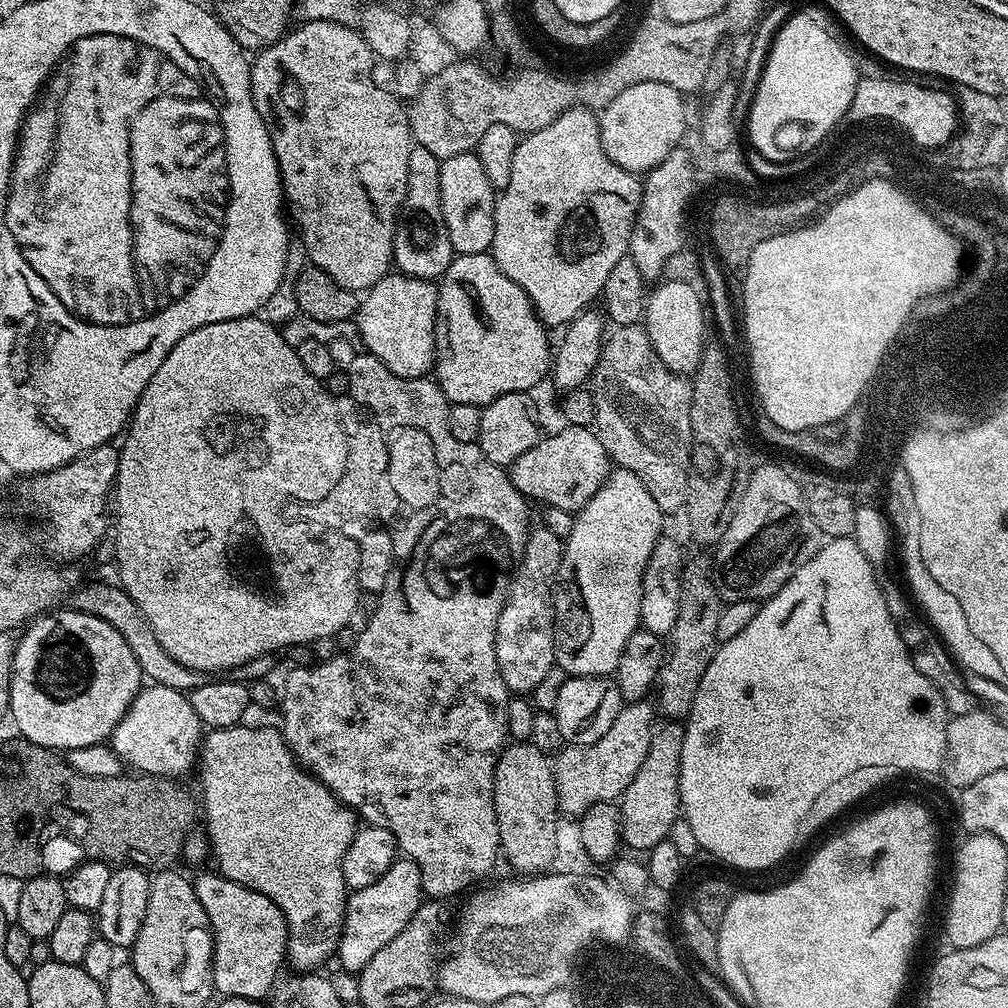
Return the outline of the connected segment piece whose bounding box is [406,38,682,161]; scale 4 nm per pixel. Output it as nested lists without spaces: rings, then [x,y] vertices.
[[[635,38],[628,51],[603,74],[574,86],[566,86],[560,81],[545,84],[528,72],[511,83],[498,84],[478,68],[468,65],[448,69],[431,83],[425,80],[422,90],[407,105],[412,139],[442,161],[454,158],[454,154],[473,151],[482,134],[486,134],[492,124],[510,126],[517,134],[537,132],[542,130],[542,126],[550,126],[550,122],[554,122],[554,118],[558,118],[570,106],[591,106],[602,110],[622,90],[638,82],[666,82],[666,86],[674,86],[674,90],[680,92],[680,70],[654,70],[654,66],[648,66],[644,62],[646,54],[640,52],[646,48],[646,42],[640,42],[642,40]]]

